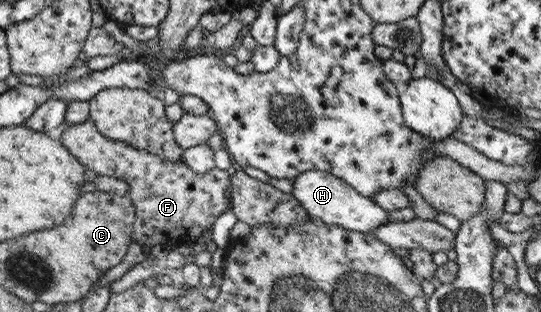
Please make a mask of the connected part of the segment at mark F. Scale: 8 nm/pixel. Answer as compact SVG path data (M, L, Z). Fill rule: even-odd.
M89 119L76 125L64 125L58 141L90 173L113 177L128 185L125 196L135 209L132 242L140 245L146 256L154 245L162 245L167 250L174 245L192 245L231 206L226 198L229 185L226 170L214 167L204 174L196 174L182 161L171 162L120 141L109 140Z

